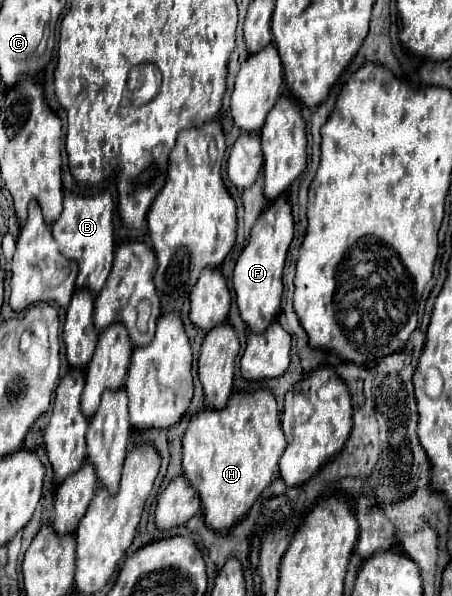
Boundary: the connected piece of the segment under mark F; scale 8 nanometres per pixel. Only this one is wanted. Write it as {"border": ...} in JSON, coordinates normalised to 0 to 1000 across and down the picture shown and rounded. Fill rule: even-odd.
{"border":[[[626,329],[608,339],[600,339],[573,369],[564,372],[551,409],[533,423],[520,456],[515,456],[515,477],[524,490],[524,510],[538,540],[560,554],[560,557],[586,557],[591,547],[608,537],[613,517],[622,510],[626,497],[626,446],[635,433],[635,416],[648,403],[648,362],[644,362],[644,342]]]}

